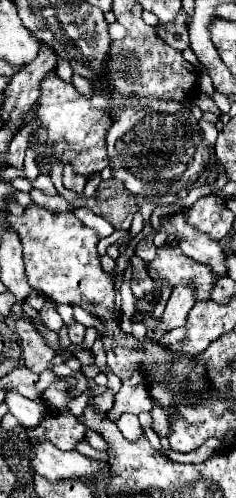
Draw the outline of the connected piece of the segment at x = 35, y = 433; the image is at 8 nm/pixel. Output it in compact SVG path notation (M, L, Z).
M60 414L54 418L42 418L38 428L26 430L26 434L32 440L46 438L62 450L76 448L76 444L84 438L84 432L86 432L86 426L82 426L74 414Z

